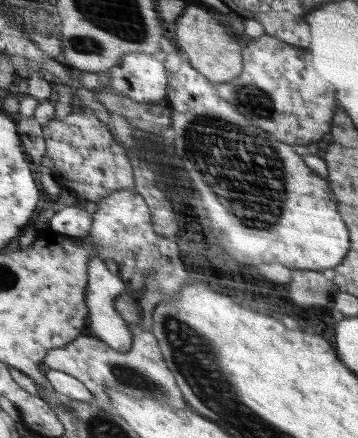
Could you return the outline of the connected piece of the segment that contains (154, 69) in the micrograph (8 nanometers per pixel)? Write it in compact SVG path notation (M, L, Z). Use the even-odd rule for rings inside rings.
M132 52L115 68L99 73L100 82L142 103L159 103L167 98L169 76L165 54Z

